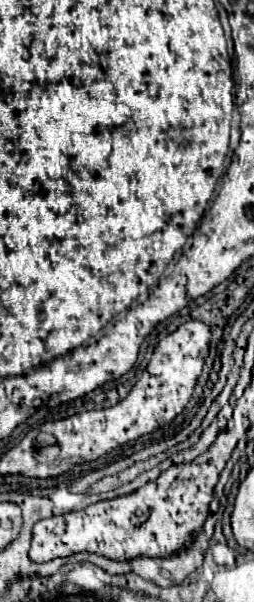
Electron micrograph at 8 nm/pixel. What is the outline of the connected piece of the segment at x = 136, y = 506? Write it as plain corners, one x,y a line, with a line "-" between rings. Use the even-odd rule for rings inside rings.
209,451
195,457
189,467
189,481
183,485
183,489
181,465
173,465
155,481
149,481
129,495
99,501
81,511
37,521
37,525
33,527
29,559
41,563
55,557
67,557
77,551
93,551
117,561
125,561
137,555
169,557
171,553
187,545
193,531
201,529
209,513
213,487
229,458
211,457
-
215,461
219,467
215,467

